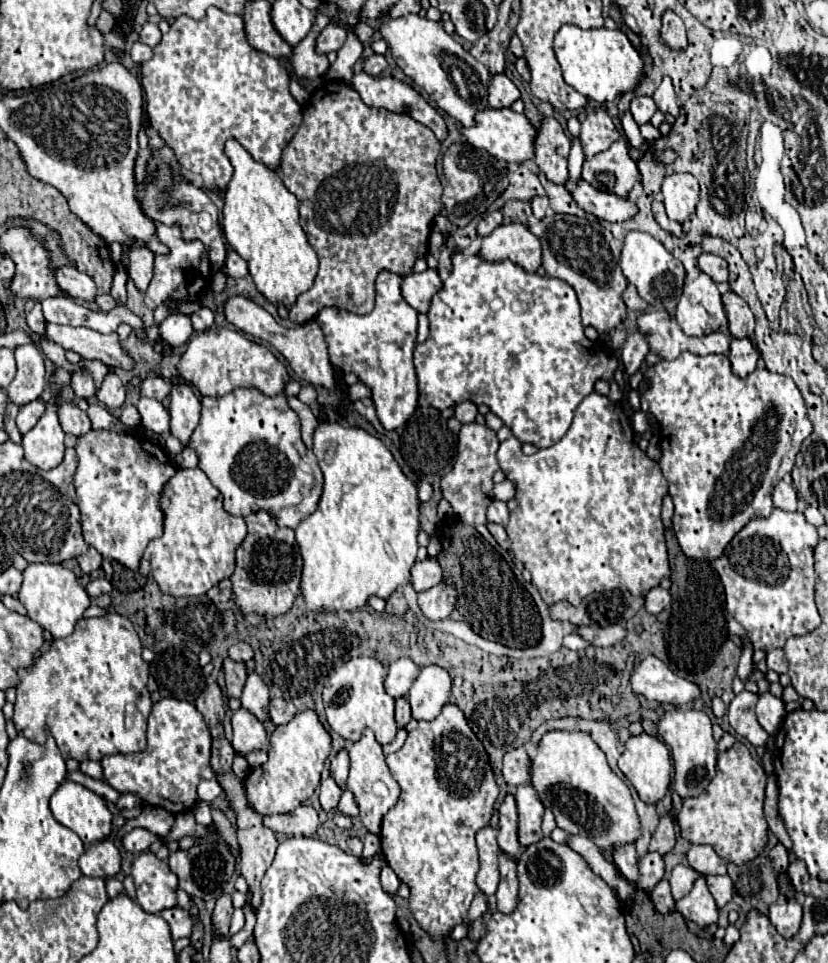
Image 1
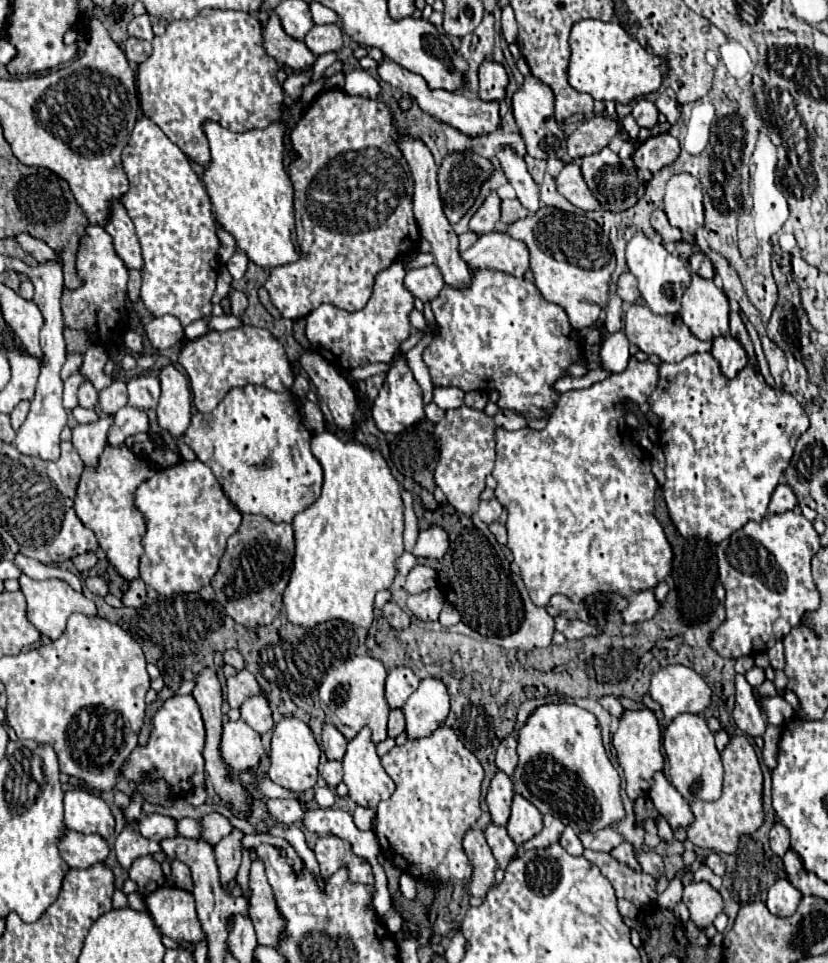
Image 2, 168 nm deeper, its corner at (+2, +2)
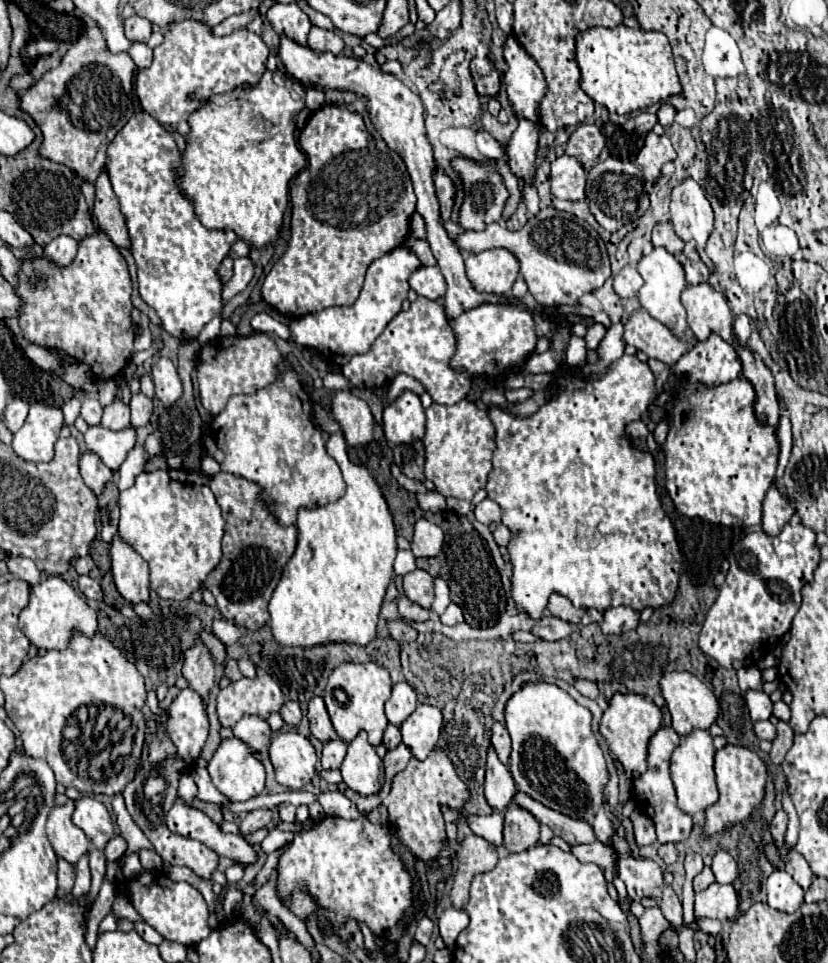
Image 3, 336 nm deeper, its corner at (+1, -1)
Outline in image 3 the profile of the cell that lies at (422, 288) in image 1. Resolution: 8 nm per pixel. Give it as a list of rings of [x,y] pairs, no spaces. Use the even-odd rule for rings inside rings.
[[[420,266],[410,276],[408,284],[418,296],[424,296],[424,298],[430,298],[430,300],[438,300],[446,292],[446,282],[444,282],[444,276],[442,276],[438,266],[434,266],[434,268]]]

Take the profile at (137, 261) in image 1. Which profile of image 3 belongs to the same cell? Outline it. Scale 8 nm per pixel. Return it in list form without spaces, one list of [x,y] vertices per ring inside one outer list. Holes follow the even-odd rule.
[[[102,172],[96,180],[96,202],[94,202],[94,216],[98,226],[110,236],[114,244],[120,248],[130,250],[130,236],[126,232],[126,218],[118,208],[118,198],[110,186],[110,178]]]

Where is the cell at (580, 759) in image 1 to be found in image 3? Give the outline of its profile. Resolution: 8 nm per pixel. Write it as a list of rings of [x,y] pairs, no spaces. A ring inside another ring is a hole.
[[[546,682],[524,684],[522,690],[516,692],[506,704],[506,728],[512,738],[512,754],[510,754],[508,768],[514,776],[518,792],[526,792],[526,796],[574,820],[584,820],[592,824],[598,808],[606,804],[604,786],[608,784],[610,776],[608,776],[608,768],[600,744],[592,732],[590,710],[580,706],[574,698],[570,698],[564,690],[560,690],[554,684],[546,684]]]

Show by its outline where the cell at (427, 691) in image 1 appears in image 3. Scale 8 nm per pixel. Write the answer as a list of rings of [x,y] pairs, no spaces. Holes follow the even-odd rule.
[[[422,702],[418,708],[402,722],[402,742],[410,748],[410,752],[424,760],[436,746],[442,728],[442,712],[440,708]]]

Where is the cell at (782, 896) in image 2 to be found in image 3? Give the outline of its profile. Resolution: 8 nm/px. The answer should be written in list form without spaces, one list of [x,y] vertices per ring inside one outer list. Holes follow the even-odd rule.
[[[774,870],[766,882],[768,904],[778,912],[796,912],[804,902],[804,890],[786,870]]]

